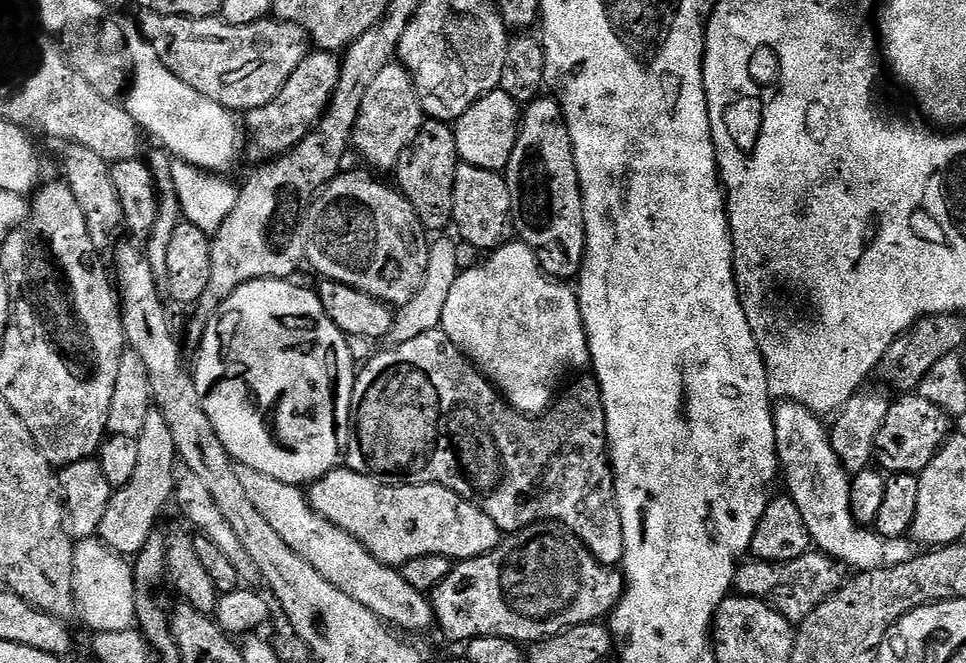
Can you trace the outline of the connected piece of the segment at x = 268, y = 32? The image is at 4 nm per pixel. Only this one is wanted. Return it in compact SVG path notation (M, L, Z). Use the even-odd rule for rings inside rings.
M147 10L139 14L140 33L147 38L154 54L162 58L166 70L182 78L182 82L198 90L198 94L210 98L210 102L218 102L236 114L247 114L250 110L266 106L266 102L270 102L280 93L282 86L286 86L290 74L298 70L298 62L302 62L302 58L306 58L310 51L308 33L300 26L275 18L265 18L246 26L234 26L216 16L163 16Z

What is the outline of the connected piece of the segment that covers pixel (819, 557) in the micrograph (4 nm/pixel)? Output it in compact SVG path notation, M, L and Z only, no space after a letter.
M810 550L790 562L778 562L777 564L748 558L737 567L734 588L741 596L749 596L760 600L763 604L769 604L771 608L778 610L778 614L782 614L782 618L786 618L789 624L799 626L803 620L810 618L810 614L814 614L814 610L818 610L818 606L822 606L822 602L826 602L826 598L830 598L839 590L842 583L840 571L842 571L841 565L819 550Z

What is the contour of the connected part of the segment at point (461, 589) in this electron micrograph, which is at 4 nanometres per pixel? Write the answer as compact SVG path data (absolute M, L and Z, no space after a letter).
M545 522L505 535L493 552L459 561L430 599L435 623L448 640L467 642L479 636L501 636L531 646L568 628L603 621L624 596L625 583L623 571L602 566L563 524Z

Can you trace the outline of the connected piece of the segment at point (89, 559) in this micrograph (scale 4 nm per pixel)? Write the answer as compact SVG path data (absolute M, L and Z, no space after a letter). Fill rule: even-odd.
M84 538L74 547L74 590L79 615L84 615L85 624L93 633L126 630L136 624L136 573L133 565L125 557L118 555L112 548L106 547L99 538Z

